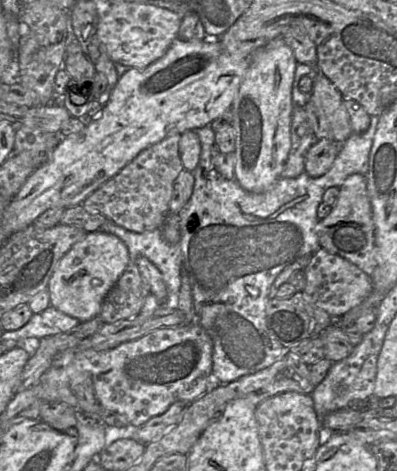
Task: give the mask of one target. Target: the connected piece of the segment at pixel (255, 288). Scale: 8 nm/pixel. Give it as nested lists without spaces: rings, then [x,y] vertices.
[[[371,116],[370,126],[364,133],[352,133],[341,145],[335,161],[324,175],[311,177],[305,171],[295,178],[279,178],[263,193],[246,191],[235,179],[227,180],[214,169],[211,149],[215,144],[215,132],[210,125],[206,125],[195,130],[201,142],[201,154],[199,163],[192,172],[195,181],[188,201],[189,210],[185,217],[180,219],[181,238],[178,243],[167,242],[162,236],[161,228],[137,233],[118,226],[113,221],[107,221],[98,230],[119,237],[128,248],[130,262],[135,262],[142,256],[159,269],[169,293],[167,306],[177,307],[181,286],[183,282],[189,283],[195,321],[212,340],[213,384],[229,383],[241,376],[254,374],[271,366],[290,352],[291,347],[284,347],[267,325],[266,308],[271,286],[283,269],[303,256],[313,255],[320,248],[317,210],[323,194],[330,187],[340,187],[351,174],[367,175],[378,122],[379,116]]]

